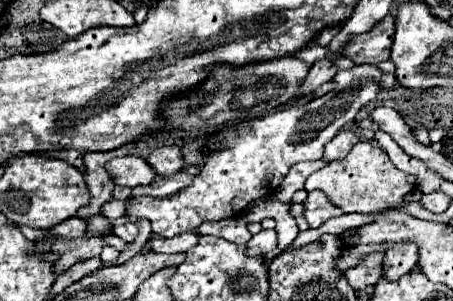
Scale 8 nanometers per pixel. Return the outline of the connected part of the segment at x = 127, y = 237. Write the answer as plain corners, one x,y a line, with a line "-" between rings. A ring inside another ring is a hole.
122,216
122,226
116,226
116,220
112,220
112,234
122,238
124,242
132,242
138,236
138,228
134,222
130,222
128,218

